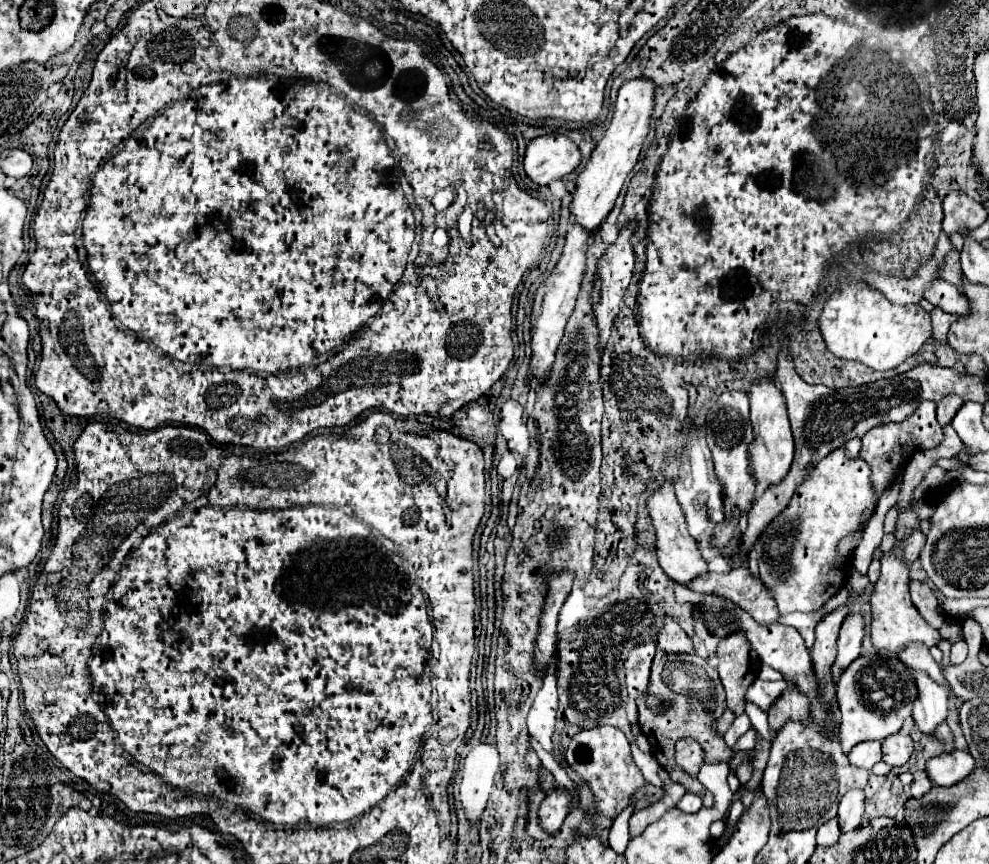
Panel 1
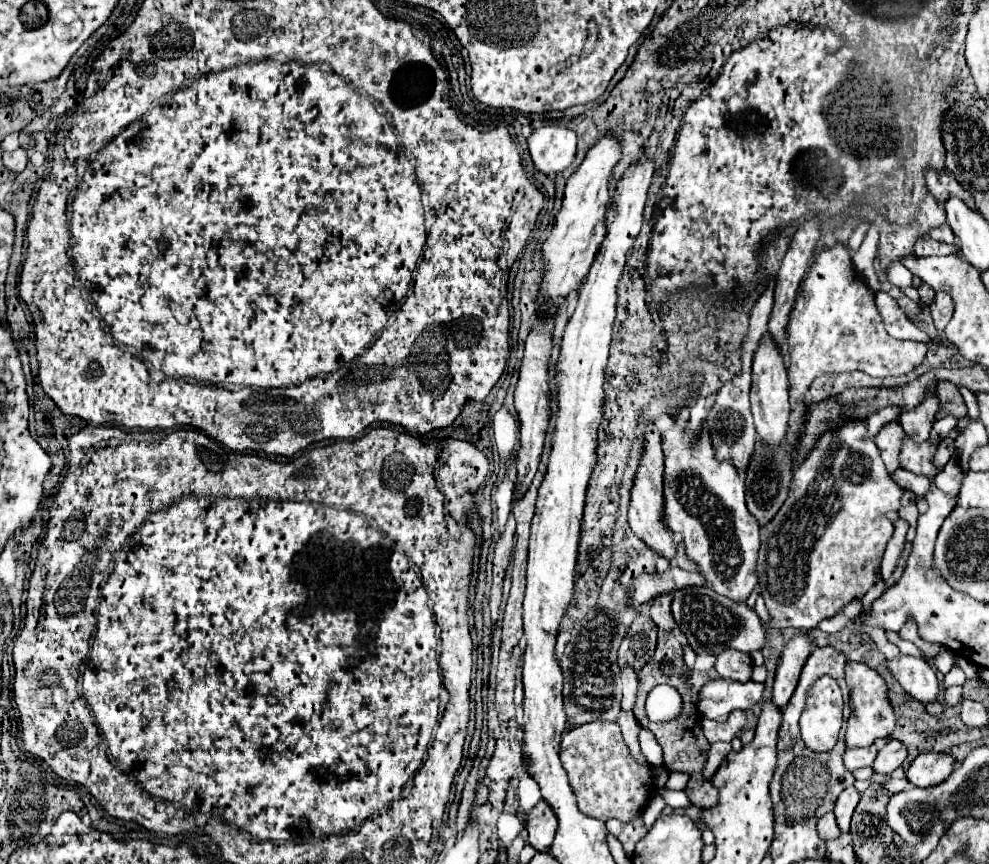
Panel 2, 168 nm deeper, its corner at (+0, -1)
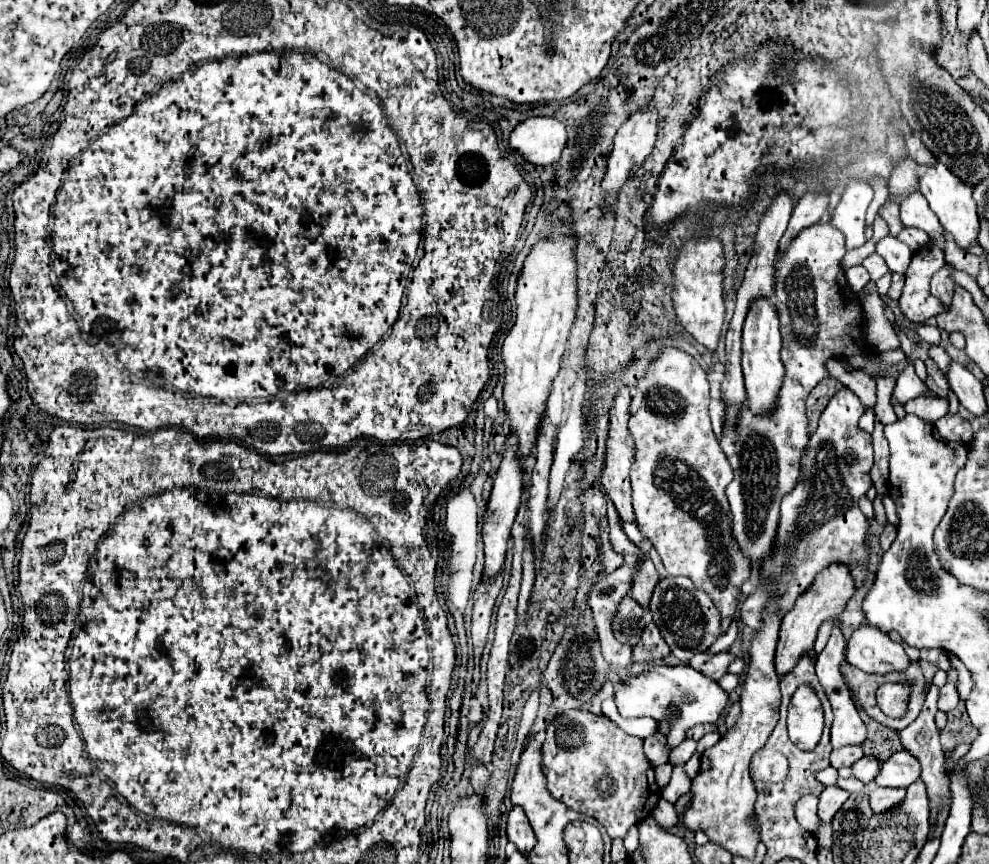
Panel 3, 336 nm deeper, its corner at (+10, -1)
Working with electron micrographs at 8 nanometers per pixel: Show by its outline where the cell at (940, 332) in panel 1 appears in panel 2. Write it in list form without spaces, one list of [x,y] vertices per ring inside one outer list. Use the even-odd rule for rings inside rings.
[[[937,292],[935,300],[929,304],[929,312],[933,316],[933,324],[937,328],[937,332],[941,334],[943,328],[947,326],[947,322],[953,316],[953,300],[949,298],[949,294],[945,292]]]

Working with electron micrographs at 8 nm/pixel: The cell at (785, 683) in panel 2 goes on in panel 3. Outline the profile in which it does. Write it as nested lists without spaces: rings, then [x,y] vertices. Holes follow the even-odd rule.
[[[831,564],[825,572],[821,572],[821,576],[817,576],[813,588],[809,588],[809,592],[803,592],[797,598],[797,604],[781,620],[779,644],[775,652],[775,668],[779,676],[787,674],[789,668],[793,668],[797,660],[813,648],[821,624],[829,618],[837,618],[853,594],[855,594],[855,584],[853,578],[849,578],[849,568],[845,568],[845,564]]]

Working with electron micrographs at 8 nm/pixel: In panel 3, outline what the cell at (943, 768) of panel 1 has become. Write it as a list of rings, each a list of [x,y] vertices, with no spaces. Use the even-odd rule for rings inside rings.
[[[897,750],[881,764],[881,770],[875,778],[877,786],[907,788],[921,776],[921,764],[907,750]]]

